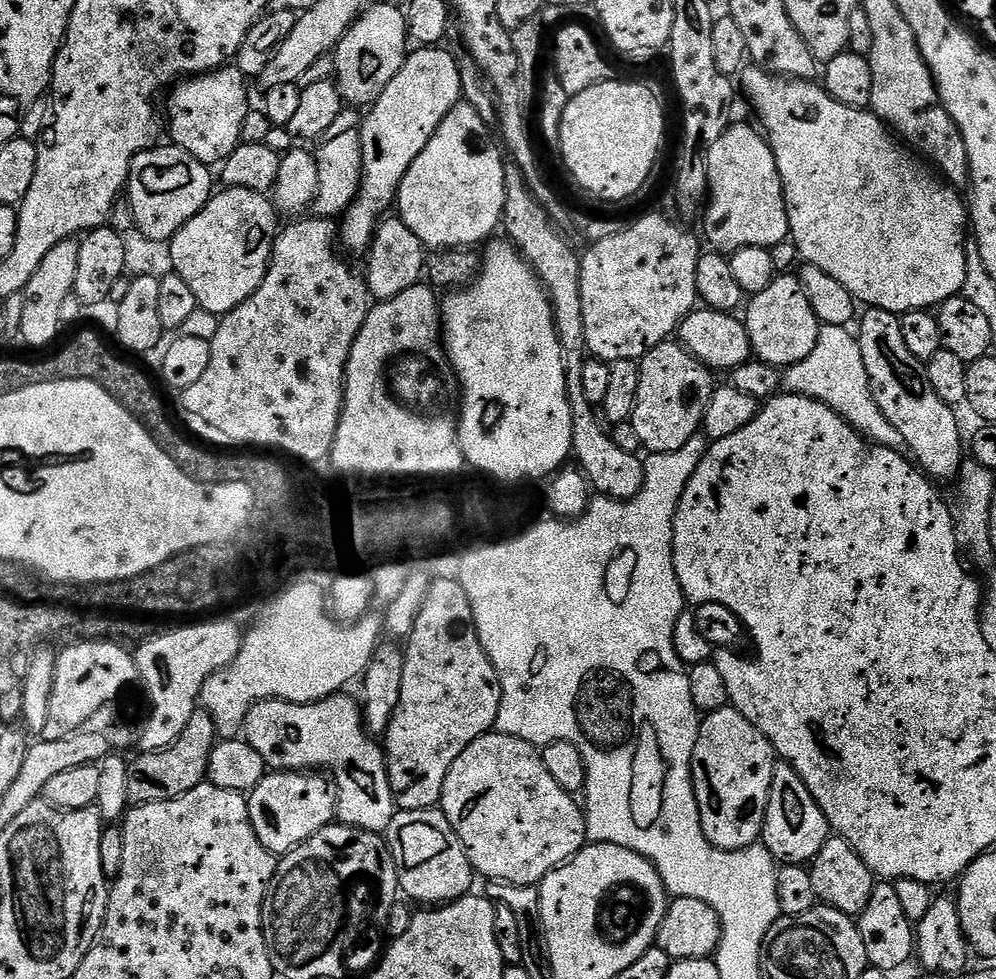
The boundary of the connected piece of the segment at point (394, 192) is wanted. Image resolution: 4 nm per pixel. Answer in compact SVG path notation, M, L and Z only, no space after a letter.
M420 46L409 51L404 58L402 70L394 74L390 86L386 86L386 90L382 90L376 103L367 109L368 116L366 112L358 129L364 158L364 180L360 183L360 192L342 213L342 219L338 224L338 236L343 247L345 244L360 254L367 253L369 246L372 245L372 236L376 233L376 227L387 213L384 211L388 207L391 209L396 203L400 183L406 170L410 170L414 158L418 158L418 154L426 150L426 142L434 138L438 126L442 126L442 118L446 118L446 114L450 114L450 110L454 110L454 106L461 103L460 65L457 57L455 55L452 57L446 49L444 46Z

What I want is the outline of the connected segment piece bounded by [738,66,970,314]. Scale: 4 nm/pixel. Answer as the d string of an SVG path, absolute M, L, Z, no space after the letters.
M763 66L745 67L738 77L738 84L742 92L742 87L744 87L745 94L752 99L753 106L760 111L760 116L764 119L765 129L763 128L763 131L766 133L768 145L772 148L774 158L777 160L778 174L781 175L784 187L786 214L789 216L788 235L796 246L797 257L804 264L813 264L818 266L818 270L826 270L826 274L830 274L830 278L834 278L837 282L842 282L842 286L846 286L846 290L850 290L852 297L861 305L868 308L881 308L897 314L919 308L932 310L950 299L951 296L963 293L966 282L966 237L964 237L964 231L967 233L970 228L969 205L966 203L965 197L963 200L956 193L959 191L953 185L941 179L927 163L917 159L893 135L888 125L876 117L875 112L842 106L842 102L835 100L819 83L810 80L794 80L775 72L769 72Z

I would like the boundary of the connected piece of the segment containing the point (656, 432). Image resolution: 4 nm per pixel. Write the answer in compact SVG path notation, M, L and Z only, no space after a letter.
M679 342L654 346L638 363L638 402L634 402L630 423L634 434L638 434L641 449L648 454L682 450L682 446L701 431L714 391L713 369L691 356Z

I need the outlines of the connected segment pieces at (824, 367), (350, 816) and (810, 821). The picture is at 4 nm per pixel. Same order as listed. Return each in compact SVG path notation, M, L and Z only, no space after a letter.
M826 324L821 327L818 342L814 350L810 350L802 365L803 395L833 408L865 440L882 448L904 452L902 434L898 434L895 426L890 426L886 414L882 414L882 410L878 410L878 402L874 402L874 394L870 390L870 378L866 374L866 362L862 362L859 339L850 333L848 328L842 326Z
M348 694L328 696L313 704L260 700L246 714L242 736L262 754L269 769L332 772L331 779L338 793L336 815L339 823L384 834L394 815L386 753L364 727L364 713L357 697L355 700L344 695Z
M777 763L764 815L762 833L764 847L770 850L770 854L781 865L807 865L818 854L818 850L822 850L829 835L830 829L826 814L822 814L810 790L806 790L806 782L802 782L800 775L788 764Z

